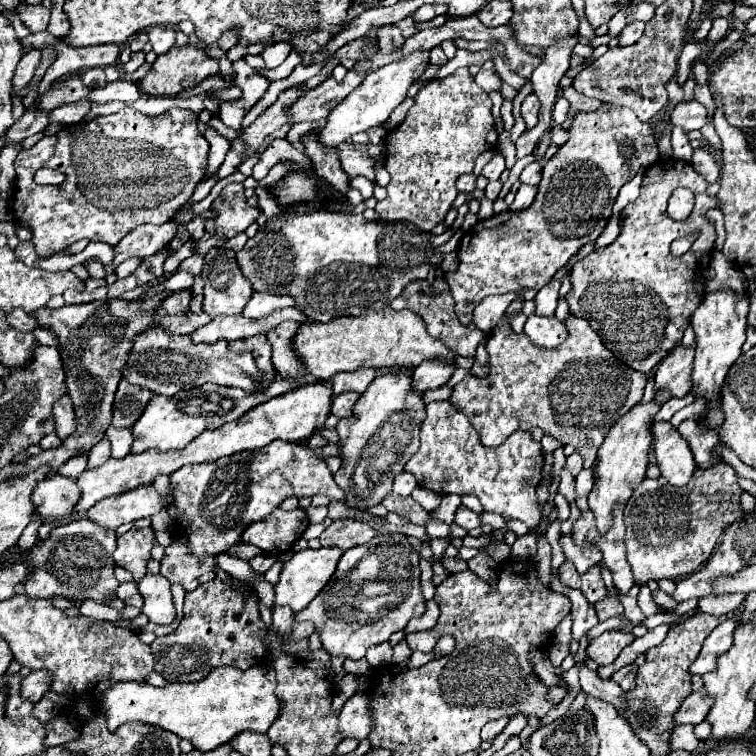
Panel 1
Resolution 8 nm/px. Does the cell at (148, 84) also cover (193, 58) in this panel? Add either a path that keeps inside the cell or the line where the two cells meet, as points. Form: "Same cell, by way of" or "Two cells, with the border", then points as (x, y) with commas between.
Same cell, by way of (171, 71)

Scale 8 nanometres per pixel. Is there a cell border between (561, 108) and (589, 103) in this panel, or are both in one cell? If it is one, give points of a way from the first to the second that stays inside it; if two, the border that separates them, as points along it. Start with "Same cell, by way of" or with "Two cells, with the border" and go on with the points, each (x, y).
Two cells, with the border (560, 94), (570, 101), (571, 106), (570, 112), (568, 114), (569, 119)

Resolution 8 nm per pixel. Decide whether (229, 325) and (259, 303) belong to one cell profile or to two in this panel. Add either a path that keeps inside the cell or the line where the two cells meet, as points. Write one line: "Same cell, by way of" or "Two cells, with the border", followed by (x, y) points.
Two cells, with the border (241, 315), (246, 318), (258, 319), (264, 318), (264, 316), (280, 308), (297, 307)

